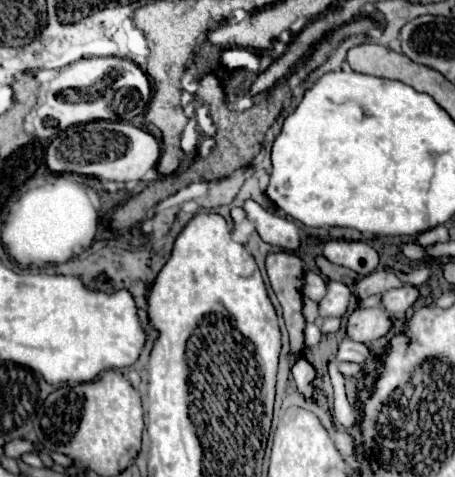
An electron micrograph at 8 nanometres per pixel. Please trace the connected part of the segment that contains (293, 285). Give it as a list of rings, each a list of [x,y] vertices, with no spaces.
[[[278,252],[278,254],[268,254],[266,270],[272,290],[278,296],[284,310],[284,322],[290,334],[292,354],[298,354],[304,346],[302,286],[304,286],[306,268],[298,256],[290,252]]]

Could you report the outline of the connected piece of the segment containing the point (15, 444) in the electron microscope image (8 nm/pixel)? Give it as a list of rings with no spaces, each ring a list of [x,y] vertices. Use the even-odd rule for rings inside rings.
[[[10,440],[6,446],[4,446],[4,452],[6,456],[14,458],[14,460],[20,458],[20,454],[24,452],[32,452],[34,450],[34,444],[30,440]]]

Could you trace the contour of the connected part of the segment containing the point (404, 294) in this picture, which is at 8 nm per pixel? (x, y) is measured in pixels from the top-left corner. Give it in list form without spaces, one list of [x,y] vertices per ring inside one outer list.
[[[402,286],[382,294],[382,308],[390,314],[404,314],[416,304],[418,298],[420,298],[420,292],[416,286]]]

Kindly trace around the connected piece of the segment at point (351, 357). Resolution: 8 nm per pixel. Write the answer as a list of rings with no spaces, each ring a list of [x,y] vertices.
[[[344,338],[338,348],[338,360],[340,362],[358,362],[364,364],[370,358],[368,344],[364,342],[352,342],[350,338]]]

